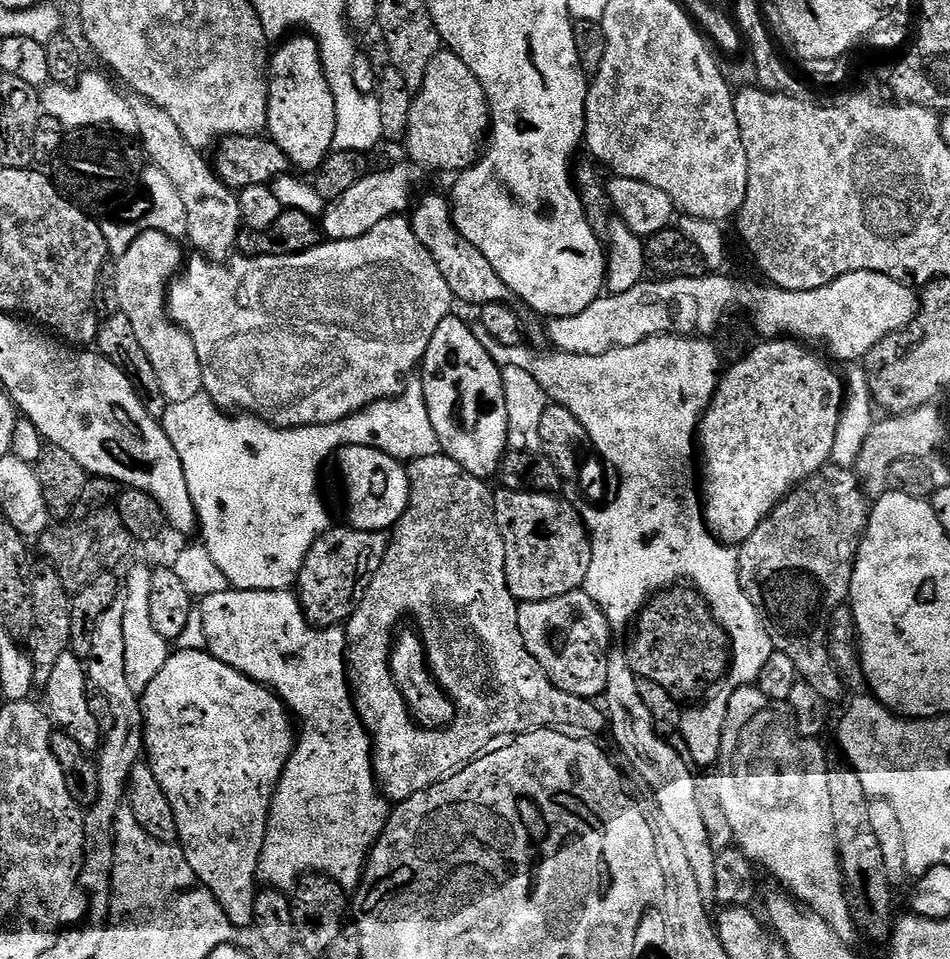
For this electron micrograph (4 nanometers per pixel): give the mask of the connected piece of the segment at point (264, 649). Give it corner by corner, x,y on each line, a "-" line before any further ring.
237,588
223,592
222,594
210,594
199,601
198,624
199,620
200,628
204,631
204,640
208,643
205,644
207,651
211,652
214,658
218,658
218,662
226,662
226,666
230,666
234,670
246,674
254,682
264,684
266,687
272,689
284,701
284,705
298,721
296,748
292,751
292,756
286,762
284,773
280,775
280,780
277,782
272,794
272,809
268,815
268,833
260,851
259,879
269,888
292,890
299,884
301,876
309,875
309,873
316,874
321,871
319,860
326,867
332,868
335,864
343,862
344,852
371,853
377,840
380,839
380,835
384,833
390,815
390,808
381,793
379,784
376,782
376,771
372,768
372,738
364,729
364,721
356,713
356,704
352,700
352,690
348,686
348,662
346,659
348,655
347,631
340,626
321,629
315,627
304,616
304,611
300,605
300,597
292,590
267,592
266,590
242,590
241,588

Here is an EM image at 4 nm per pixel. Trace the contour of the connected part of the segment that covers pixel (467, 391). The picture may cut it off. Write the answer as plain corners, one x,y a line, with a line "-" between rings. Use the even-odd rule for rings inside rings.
449,314
438,325
434,338
430,338
430,346
426,346
422,379
426,410
430,410
430,422
434,422
443,455
454,458
458,466
480,480
495,477
504,461
504,453
510,448
502,369
486,354
482,342
474,338
469,321

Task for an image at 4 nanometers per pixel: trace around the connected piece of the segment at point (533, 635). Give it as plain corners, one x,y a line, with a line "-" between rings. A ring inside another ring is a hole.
583,592
562,594
558,598
550,598
546,602
530,602
518,607
518,626
522,630
522,638
526,642
526,650
538,662
538,666
562,690
571,696
581,696
584,700
595,701
603,697
606,690
606,666
608,654
613,647
614,630
608,625
606,614
598,610
598,606

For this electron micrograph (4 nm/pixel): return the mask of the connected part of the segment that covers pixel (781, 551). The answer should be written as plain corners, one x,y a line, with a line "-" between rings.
825,466
819,472
815,472
808,480
802,481
797,488
785,496
782,503
776,507
771,514
761,522
758,530
746,538
744,544
739,545
738,555
740,558
740,585
745,594
754,602
754,606
760,611
764,625
768,627
768,633
772,639
773,649
777,653
790,658
794,662
797,677
811,686
828,704
840,701
846,696
846,689
837,671
834,670
833,663
830,662
828,653
828,619
832,617
832,612
839,604
845,603
849,599
848,591
852,585
852,565
856,563
856,555
860,549
860,542
864,539
864,530
868,527
868,513
870,511
869,501
866,499
864,489
860,486
860,479
856,477
855,471
850,468
838,468
835,466

